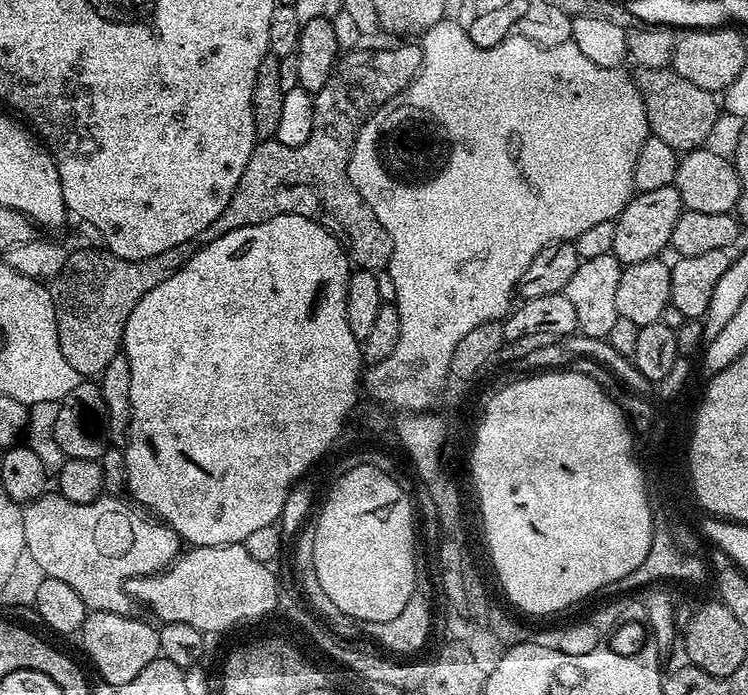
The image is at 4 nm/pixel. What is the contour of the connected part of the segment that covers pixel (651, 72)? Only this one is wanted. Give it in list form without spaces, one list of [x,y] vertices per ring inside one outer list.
[[[636,68],[634,72],[636,86],[644,100],[644,109],[651,135],[662,138],[677,154],[691,152],[709,143],[708,135],[716,128],[716,115],[722,112],[721,105],[713,93],[686,82],[682,74],[667,68]]]

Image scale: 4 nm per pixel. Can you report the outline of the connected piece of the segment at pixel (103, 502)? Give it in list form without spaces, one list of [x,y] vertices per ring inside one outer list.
[[[59,494],[39,496],[37,500],[23,505],[22,508],[27,559],[32,559],[44,571],[45,577],[66,582],[66,586],[70,586],[78,594],[78,598],[82,598],[85,609],[129,615],[133,611],[134,601],[128,596],[124,584],[132,576],[150,576],[163,572],[180,556],[182,541],[180,535],[167,524],[147,515],[139,516],[135,512],[137,509],[131,503],[128,504],[123,504],[120,498],[113,498],[108,494],[89,504],[70,502]]]

